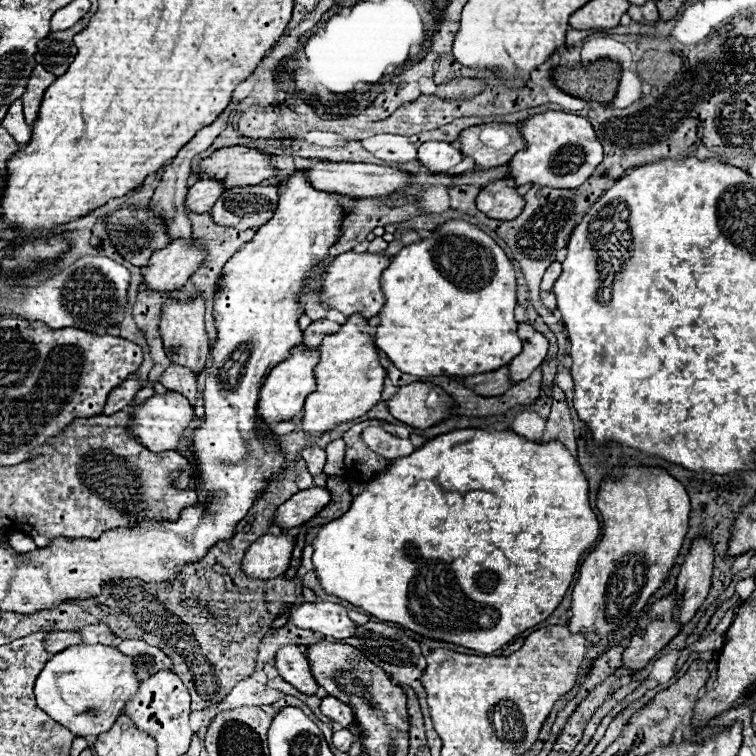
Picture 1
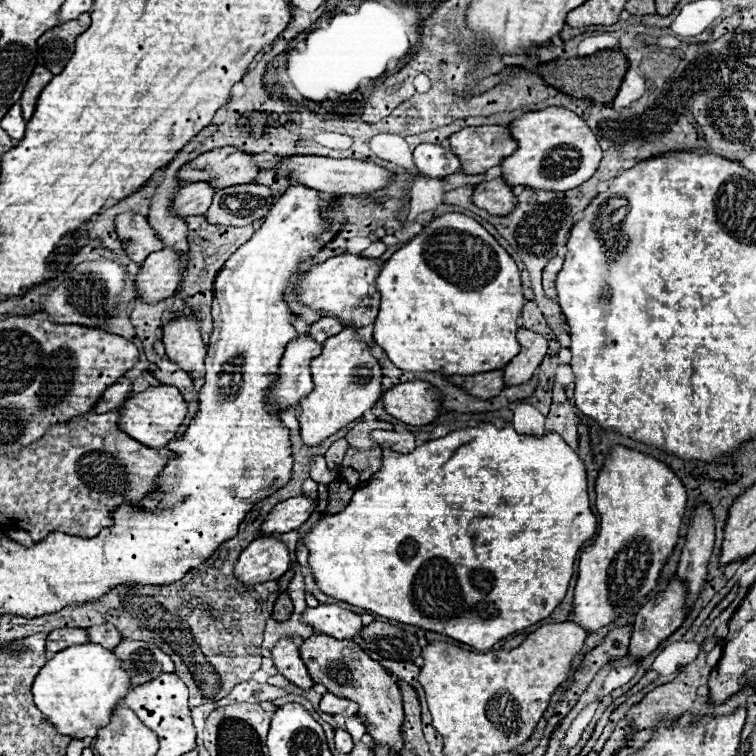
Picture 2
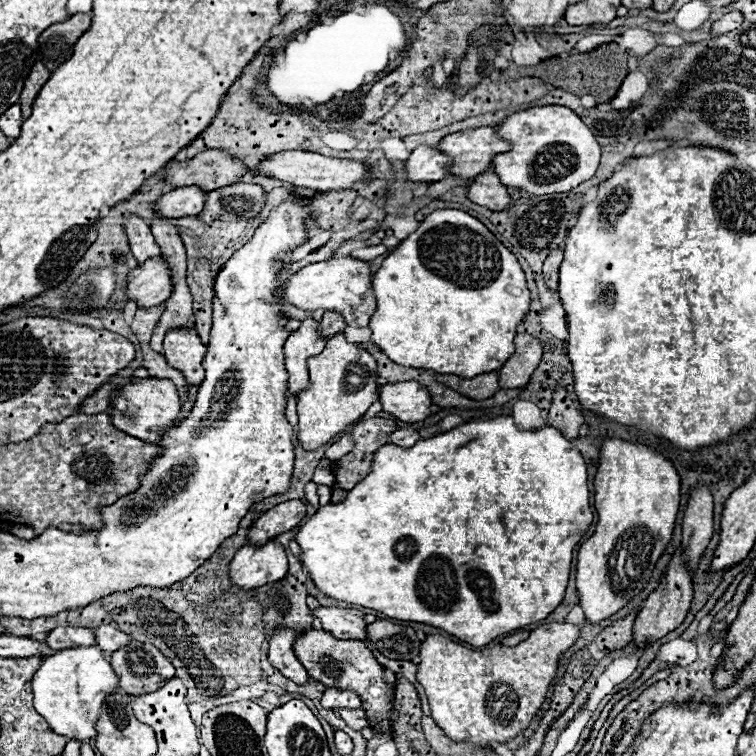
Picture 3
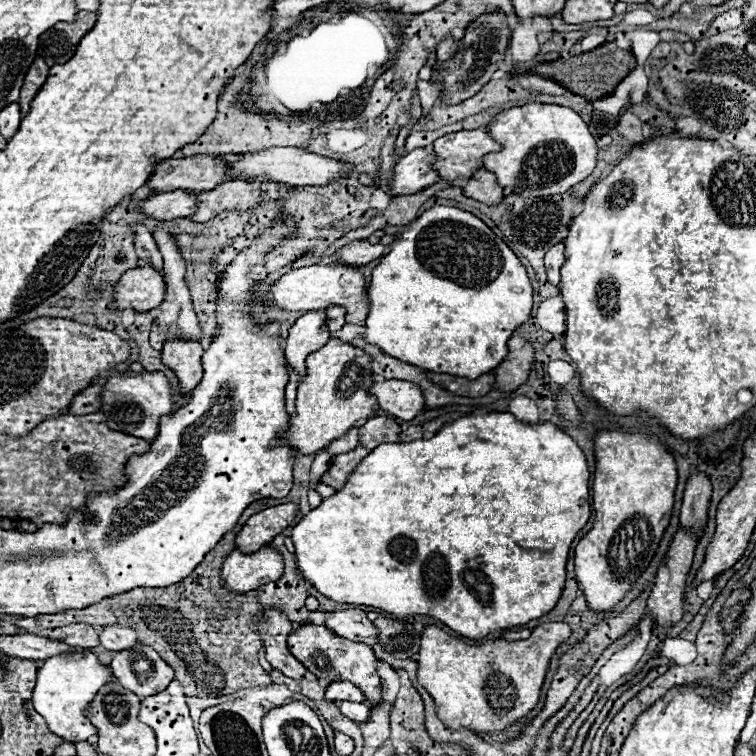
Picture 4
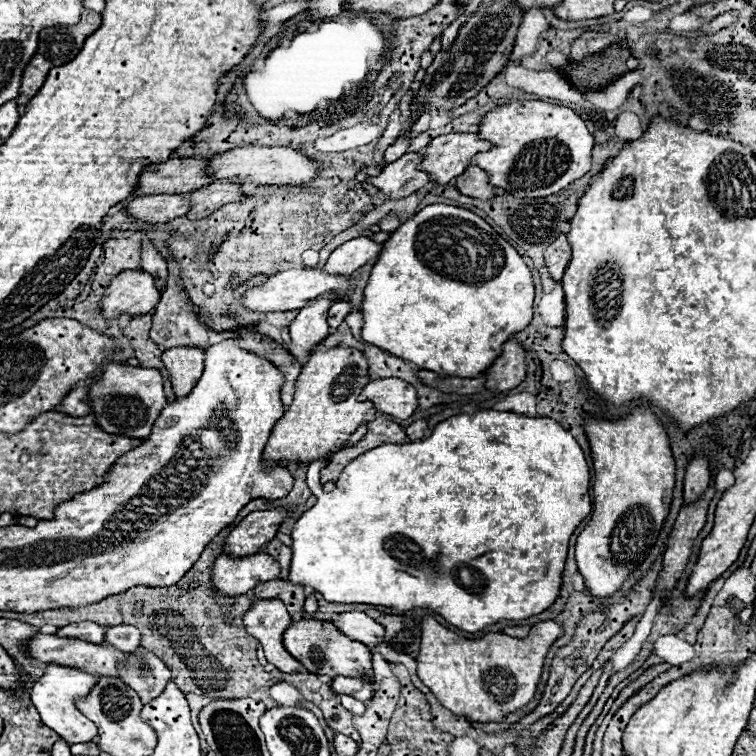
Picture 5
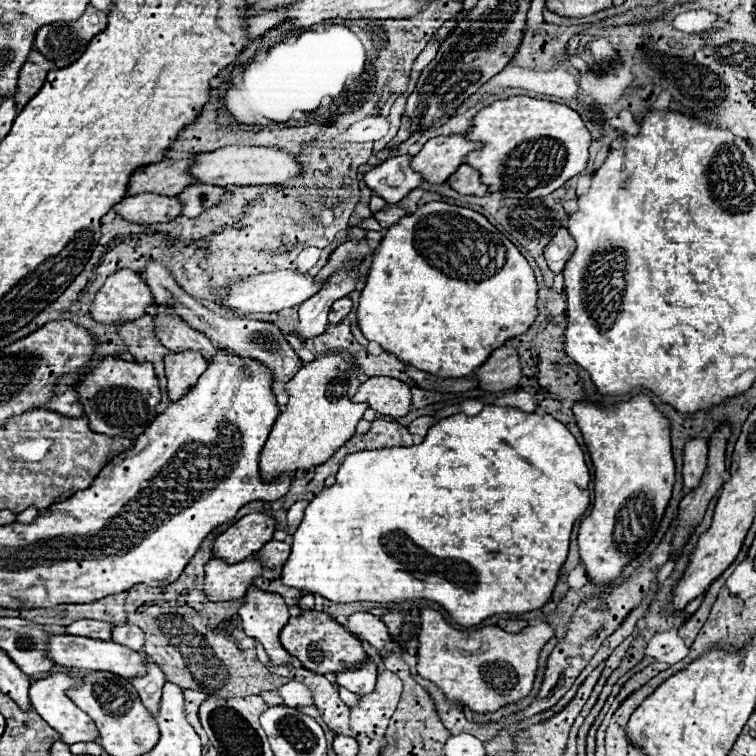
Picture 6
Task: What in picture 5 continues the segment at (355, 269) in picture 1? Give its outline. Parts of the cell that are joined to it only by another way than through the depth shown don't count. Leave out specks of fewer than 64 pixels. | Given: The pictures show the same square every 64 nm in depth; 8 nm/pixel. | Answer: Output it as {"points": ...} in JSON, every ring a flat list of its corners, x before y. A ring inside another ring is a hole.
{"points":[[294,268,294,270,286,270,268,278,262,286,250,288,242,296,242,304,254,312,288,312,288,310,300,310,308,306,308,302,324,294,334,294,336,300,352,304,350,296,354,290,356,290,356,280,352,276,326,274,324,268],[352,306,352,312,346,316,346,322,348,322,348,326,352,328,352,334,354,334,354,336,360,336,360,328,362,328,362,310]]}

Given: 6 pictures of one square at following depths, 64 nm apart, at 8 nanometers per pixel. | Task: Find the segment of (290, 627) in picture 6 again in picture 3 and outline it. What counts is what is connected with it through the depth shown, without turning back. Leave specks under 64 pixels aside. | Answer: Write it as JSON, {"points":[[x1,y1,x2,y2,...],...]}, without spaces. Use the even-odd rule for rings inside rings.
{"points":[[312,628,310,632,304,632,296,638,294,652,316,682,322,682,326,688,350,690,356,696,360,696,370,728,390,730,390,736,392,736,392,728,398,718,396,708,394,708,392,686,384,678,384,666,376,662,376,658,364,646,364,642,338,640,338,638,330,636,330,632,322,632,322,630]]}

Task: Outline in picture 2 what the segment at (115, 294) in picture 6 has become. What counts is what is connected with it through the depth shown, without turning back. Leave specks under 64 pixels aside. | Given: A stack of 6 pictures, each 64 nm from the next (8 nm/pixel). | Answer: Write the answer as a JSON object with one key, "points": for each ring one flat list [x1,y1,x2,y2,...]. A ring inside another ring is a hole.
{"points":[[164,248,146,258,136,276,136,292,146,302,158,302,172,296,184,280,188,260,174,248]]}

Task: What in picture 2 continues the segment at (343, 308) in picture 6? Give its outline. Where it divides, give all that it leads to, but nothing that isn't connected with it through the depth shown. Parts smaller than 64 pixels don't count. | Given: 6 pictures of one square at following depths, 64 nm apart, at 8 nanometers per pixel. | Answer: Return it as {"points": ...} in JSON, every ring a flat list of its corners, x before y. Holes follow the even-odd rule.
{"points":[[320,318,318,322,310,324,310,330,308,330,308,336,316,342,322,344,322,340,330,338,330,336,336,336,340,330,344,328,344,324,340,324,338,320,334,318]]}

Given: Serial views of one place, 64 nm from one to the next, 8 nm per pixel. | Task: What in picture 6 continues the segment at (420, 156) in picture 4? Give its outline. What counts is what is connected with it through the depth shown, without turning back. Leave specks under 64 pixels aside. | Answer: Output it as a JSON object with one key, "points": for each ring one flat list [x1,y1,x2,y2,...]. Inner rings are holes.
{"points":[[410,154,388,158,376,170,372,170,364,176,366,186,372,192,376,192,380,198,384,198,388,204,400,202,414,188,424,184,422,174,418,174,410,168,410,160,412,160]]}

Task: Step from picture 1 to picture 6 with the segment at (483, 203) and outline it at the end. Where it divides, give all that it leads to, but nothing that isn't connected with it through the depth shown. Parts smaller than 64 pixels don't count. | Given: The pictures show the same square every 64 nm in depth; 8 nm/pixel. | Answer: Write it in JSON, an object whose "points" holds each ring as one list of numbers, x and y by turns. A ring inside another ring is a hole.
{"points":[[462,164,462,168,458,168,458,172,454,176,450,176,450,180,446,180,446,182,460,194,470,194,470,196,488,194,488,186,480,182,480,172,476,172,468,164]]}

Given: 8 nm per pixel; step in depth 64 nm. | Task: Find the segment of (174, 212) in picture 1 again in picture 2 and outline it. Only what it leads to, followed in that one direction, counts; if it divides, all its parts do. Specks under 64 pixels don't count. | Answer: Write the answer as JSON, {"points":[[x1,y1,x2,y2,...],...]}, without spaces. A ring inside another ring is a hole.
{"points":[[210,124,206,126,192,142,188,142,178,158,174,158,164,172,164,180,160,182,160,186,156,188,156,194,150,202,150,212,148,212,148,220,152,224,152,228,158,232,158,236,162,236,162,242,166,246,174,246,180,252,188,252,188,226,184,222,182,216,170,212,170,204,174,200,174,194,182,188,182,182,178,180,178,172,182,170,184,164,188,164,188,154,194,152,196,148,202,146,204,138,212,136,216,132,216,126]]}

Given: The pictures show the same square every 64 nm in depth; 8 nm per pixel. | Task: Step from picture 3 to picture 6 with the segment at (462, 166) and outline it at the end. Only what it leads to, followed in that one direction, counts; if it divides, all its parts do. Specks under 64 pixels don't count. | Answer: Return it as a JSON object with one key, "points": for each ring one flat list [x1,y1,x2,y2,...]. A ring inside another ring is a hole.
{"points":[[464,134,430,138,414,156,412,168,426,176,430,184,444,184,464,162,464,158,480,150,482,142,472,142]]}

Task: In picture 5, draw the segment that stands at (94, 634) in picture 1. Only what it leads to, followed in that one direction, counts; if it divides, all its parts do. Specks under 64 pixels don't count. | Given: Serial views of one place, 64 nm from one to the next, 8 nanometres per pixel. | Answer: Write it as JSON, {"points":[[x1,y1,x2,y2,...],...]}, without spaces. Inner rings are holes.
{"points":[[126,624,110,626,106,630,104,644,114,646,114,648,118,648,122,652,134,652,134,648,138,648,138,644,140,644,140,632,138,632,138,628,126,626]]}

